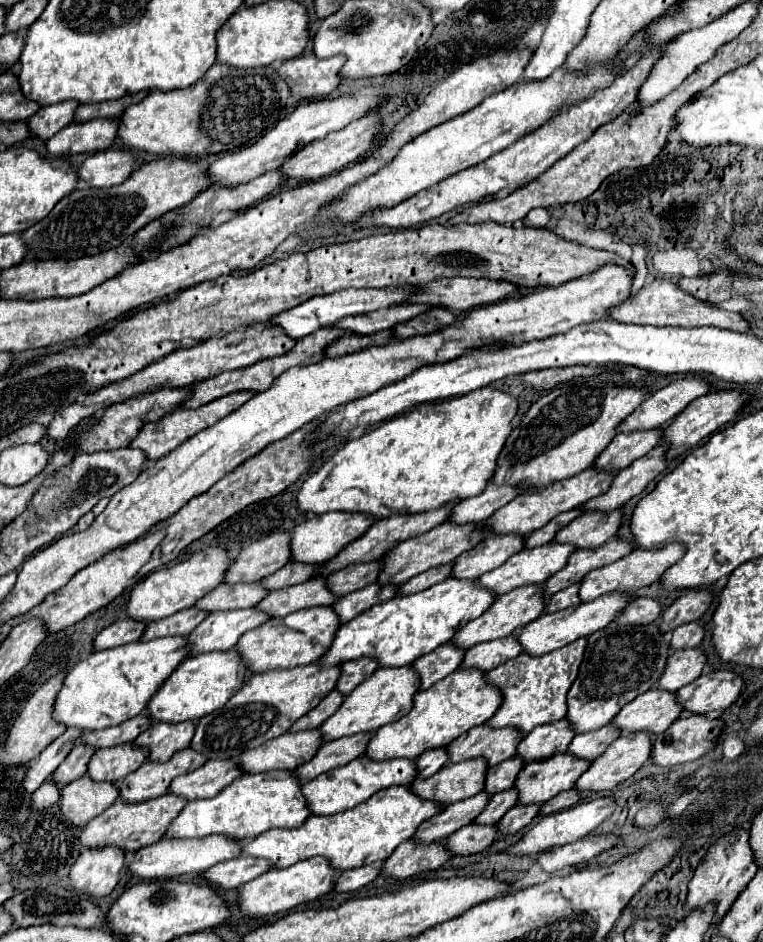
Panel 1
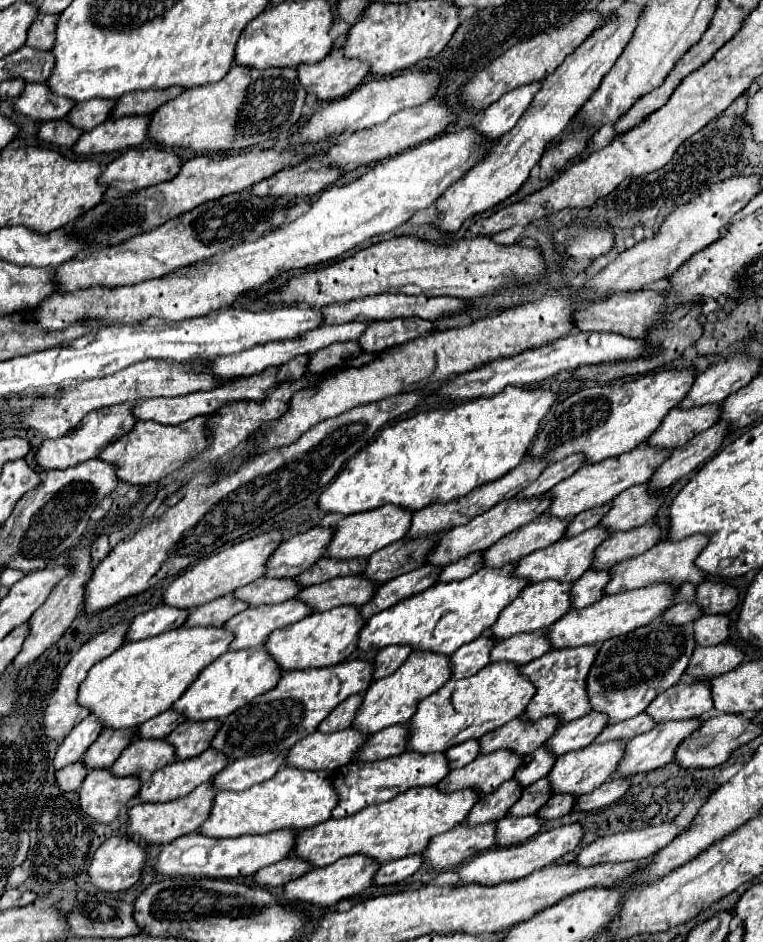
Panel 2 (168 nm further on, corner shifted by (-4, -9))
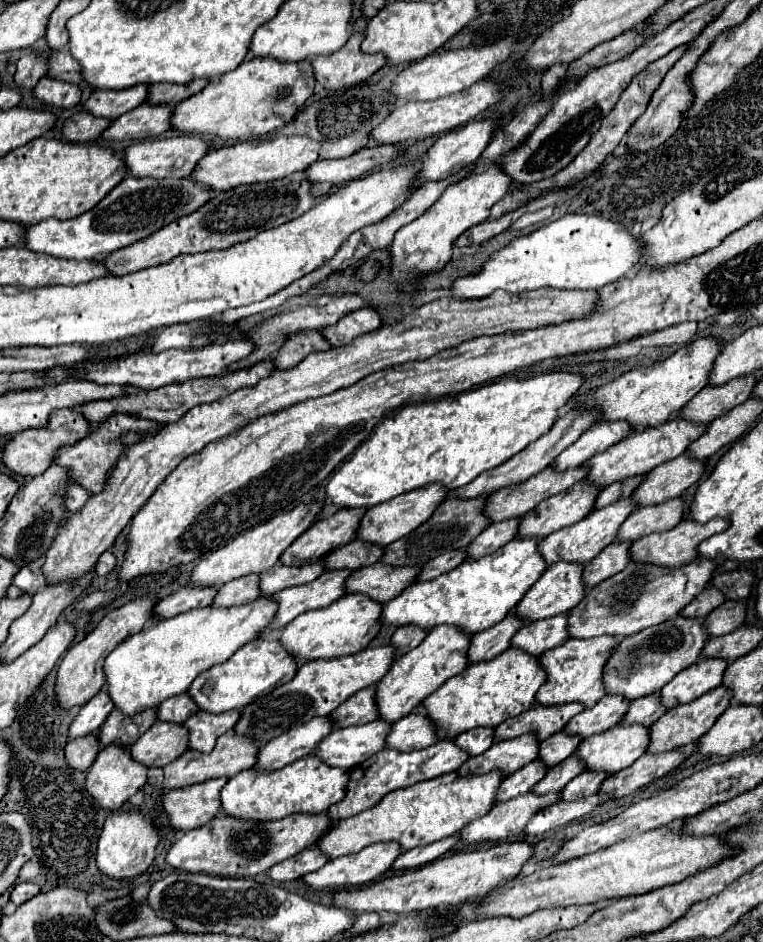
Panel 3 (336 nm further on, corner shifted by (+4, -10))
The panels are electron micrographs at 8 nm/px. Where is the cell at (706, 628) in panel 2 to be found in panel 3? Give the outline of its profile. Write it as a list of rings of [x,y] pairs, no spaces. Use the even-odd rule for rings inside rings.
[[[725,601],[705,617],[705,629],[709,637],[727,635],[745,621],[745,605],[741,601]]]

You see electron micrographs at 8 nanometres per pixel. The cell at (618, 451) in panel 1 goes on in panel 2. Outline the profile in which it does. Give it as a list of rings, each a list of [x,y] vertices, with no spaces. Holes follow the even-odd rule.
[[[705,404],[697,408],[673,408],[663,424],[649,436],[649,444],[657,448],[677,448],[689,438],[705,432],[721,418],[721,404]]]

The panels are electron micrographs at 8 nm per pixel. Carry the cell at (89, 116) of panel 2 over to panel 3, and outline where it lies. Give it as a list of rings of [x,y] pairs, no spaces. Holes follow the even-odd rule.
[[[137,85],[133,89],[121,89],[117,93],[101,93],[101,91],[91,91],[87,101],[83,103],[83,109],[93,113],[95,117],[105,117],[105,119],[117,119],[119,115],[135,109],[145,101],[145,89],[147,85]]]

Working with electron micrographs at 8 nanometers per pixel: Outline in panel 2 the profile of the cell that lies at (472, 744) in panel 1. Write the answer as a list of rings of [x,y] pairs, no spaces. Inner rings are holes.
[[[525,716],[515,718],[505,726],[485,734],[479,740],[481,754],[489,754],[495,750],[511,750],[521,756],[531,754],[539,746],[543,746],[545,740],[549,740],[549,736],[559,724],[561,722],[557,720],[557,716],[543,716],[541,720],[535,720],[535,722],[527,720]]]

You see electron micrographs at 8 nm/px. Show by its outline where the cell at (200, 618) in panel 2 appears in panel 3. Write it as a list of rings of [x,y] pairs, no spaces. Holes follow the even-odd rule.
[[[253,575],[253,577],[239,577],[237,581],[223,585],[217,591],[211,607],[225,609],[225,607],[237,607],[237,605],[247,605],[255,601],[259,597],[257,581],[259,581],[259,575]]]

